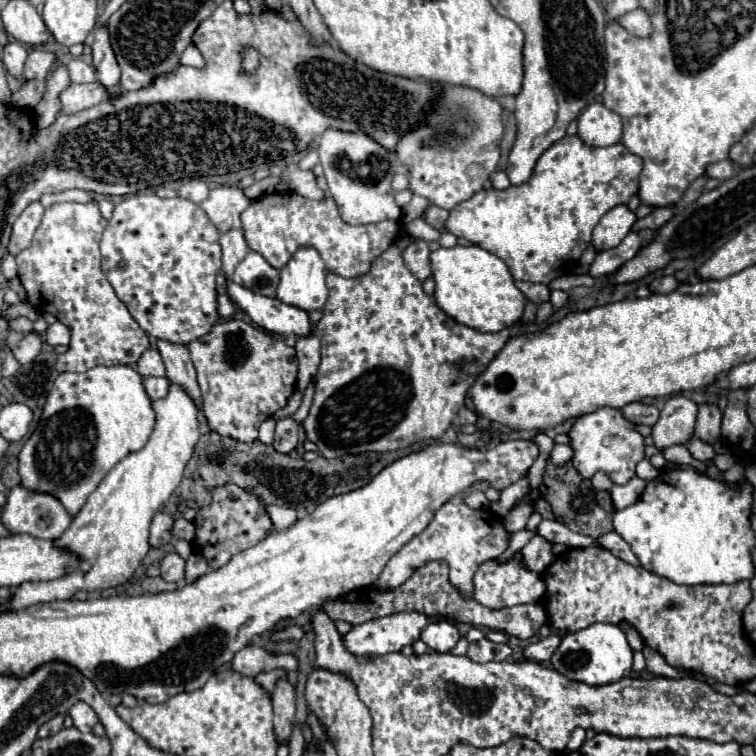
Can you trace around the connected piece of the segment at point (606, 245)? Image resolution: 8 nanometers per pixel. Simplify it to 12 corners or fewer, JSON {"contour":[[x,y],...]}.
{"contour":[[626,205],[608,211],[592,231],[596,253],[618,247],[636,215]]}

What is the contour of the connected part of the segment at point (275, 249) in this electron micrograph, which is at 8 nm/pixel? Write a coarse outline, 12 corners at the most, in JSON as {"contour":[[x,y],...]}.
{"contour":[[262,195],[248,247],[282,269],[300,247],[342,277],[368,273],[398,221],[348,225],[332,197]]}

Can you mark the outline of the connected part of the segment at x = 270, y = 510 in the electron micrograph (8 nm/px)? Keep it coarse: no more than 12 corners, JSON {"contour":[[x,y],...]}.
{"contour":[[264,507],[274,531],[296,523],[296,511],[288,507]]}

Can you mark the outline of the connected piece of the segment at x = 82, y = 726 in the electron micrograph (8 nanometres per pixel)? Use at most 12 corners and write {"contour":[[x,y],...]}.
{"contour":[[78,701],[70,713],[74,727],[82,733],[98,723],[94,709]]}

